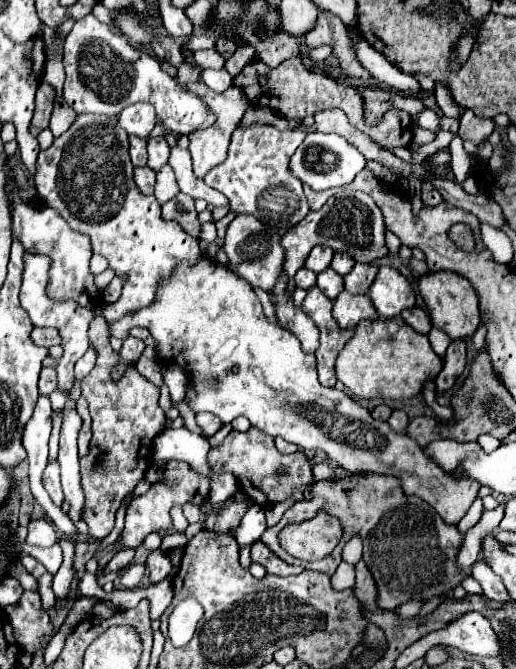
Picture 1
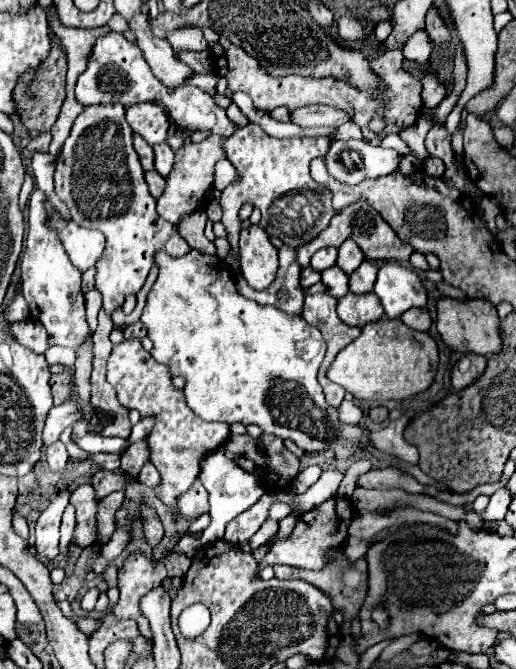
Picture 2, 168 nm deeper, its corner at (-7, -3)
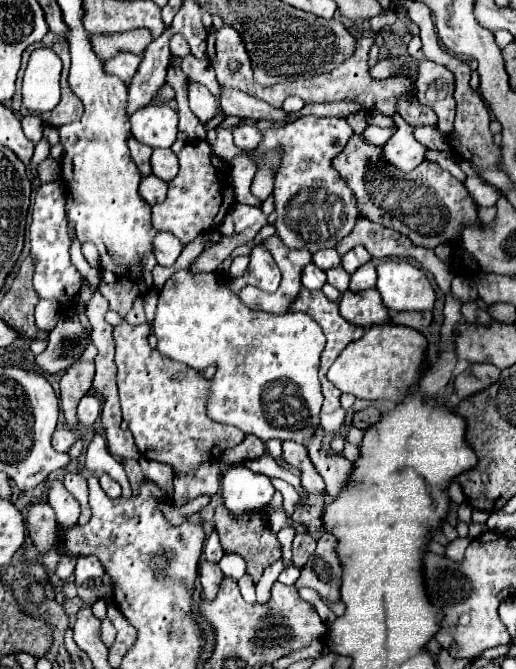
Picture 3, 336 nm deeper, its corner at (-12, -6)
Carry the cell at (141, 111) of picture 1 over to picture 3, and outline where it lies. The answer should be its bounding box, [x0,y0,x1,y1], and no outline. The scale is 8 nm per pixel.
[130,104,178,148]

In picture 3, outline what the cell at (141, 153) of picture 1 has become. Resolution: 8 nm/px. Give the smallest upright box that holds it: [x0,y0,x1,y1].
[128,138,152,176]

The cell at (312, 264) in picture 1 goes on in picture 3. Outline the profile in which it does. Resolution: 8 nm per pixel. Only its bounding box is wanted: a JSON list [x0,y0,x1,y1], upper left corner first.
[312,248,340,270]

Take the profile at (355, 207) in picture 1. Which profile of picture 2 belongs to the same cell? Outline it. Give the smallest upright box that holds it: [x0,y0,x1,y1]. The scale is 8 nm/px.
[297,201,415,267]

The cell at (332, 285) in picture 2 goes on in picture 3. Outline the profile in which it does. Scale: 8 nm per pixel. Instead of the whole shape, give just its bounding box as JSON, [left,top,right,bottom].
[326,266,350,292]

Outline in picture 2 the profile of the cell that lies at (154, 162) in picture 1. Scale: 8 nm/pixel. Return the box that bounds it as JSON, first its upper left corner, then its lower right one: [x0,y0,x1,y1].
[153,143,173,177]

